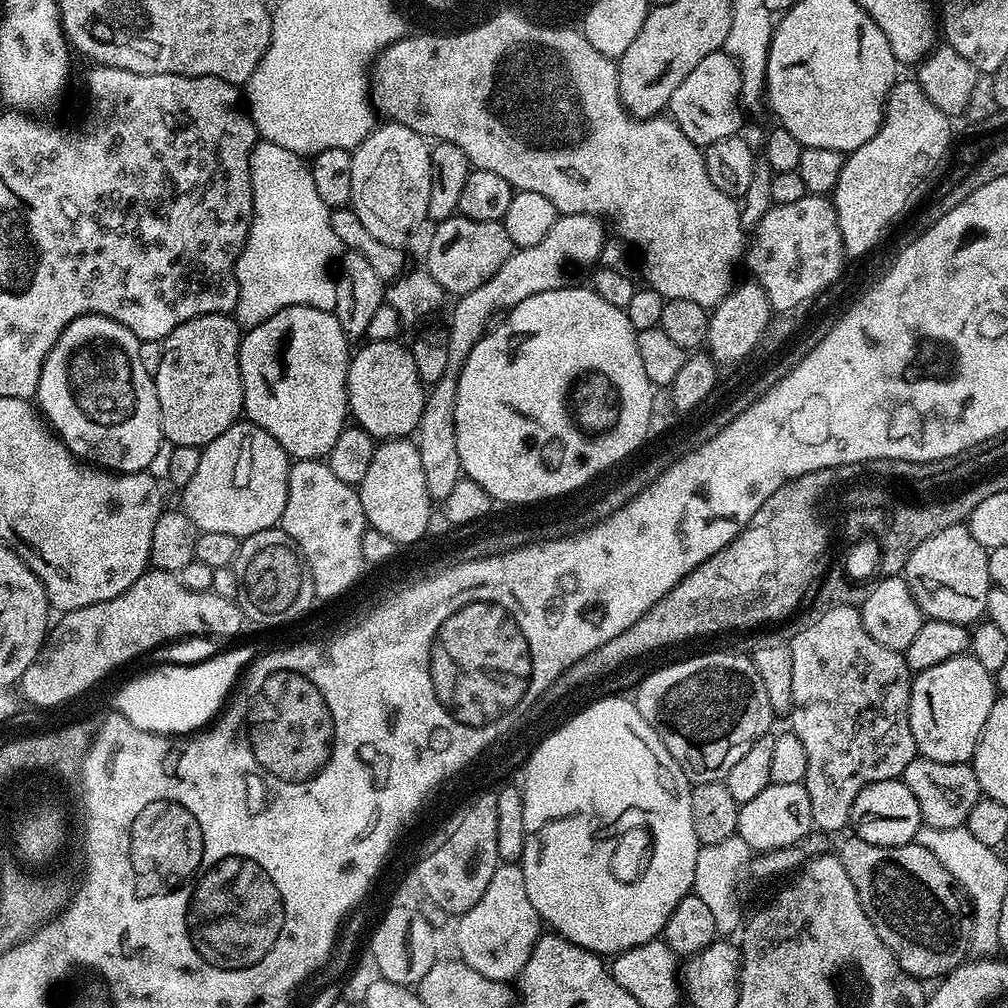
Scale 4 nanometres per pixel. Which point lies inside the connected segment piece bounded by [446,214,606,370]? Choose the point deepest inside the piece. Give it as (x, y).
(575, 241)

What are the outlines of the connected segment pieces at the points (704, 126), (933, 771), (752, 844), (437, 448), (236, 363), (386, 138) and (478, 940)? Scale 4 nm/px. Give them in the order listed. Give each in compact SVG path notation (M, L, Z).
M723 50L714 54L706 54L690 75L682 78L682 86L674 90L674 98L670 98L667 106L671 119L697 146L707 146L722 138L737 135L740 129L740 74L739 66Z
M917 755L910 766L906 766L902 779L918 802L921 821L930 828L950 830L965 827L970 818L970 810L974 810L974 806L982 799L978 778L971 763L934 762Z
M768 784L762 794L750 798L740 806L736 835L746 842L753 853L763 854L779 848L797 847L808 835L813 835L810 814L810 794L806 794L803 784Z
M449 374L438 378L438 382L431 385L430 391L427 393L420 426L414 436L418 458L422 458L422 471L426 474L426 490L434 502L443 502L450 494L450 490L454 490L454 486L462 478L462 469L458 458L456 423L454 422L457 394L458 375Z
M215 312L190 318L164 337L164 353L160 356L160 365L154 368L163 439L174 446L203 449L241 419L244 410L241 335L242 329L231 315Z
M385 121L384 124L380 123L373 127L370 135L367 136L361 142L356 149L351 151L351 164L350 164L350 184L351 184L351 208L358 214L358 220L362 222L362 226L366 228L371 235L373 235L376 241L384 242L386 245L394 245L396 247L401 247L403 241L421 221L424 222L427 219L428 208L429 208L429 198L430 198L430 186L432 185L432 157L431 157L431 147L427 142L427 139L423 136L417 134L416 131L412 130L410 127L406 126L404 123L398 123L396 121Z
M502 862L496 868L486 892L459 917L456 930L461 963L494 981L511 983L519 979L522 969L542 934L542 921L526 891L523 867L516 862Z

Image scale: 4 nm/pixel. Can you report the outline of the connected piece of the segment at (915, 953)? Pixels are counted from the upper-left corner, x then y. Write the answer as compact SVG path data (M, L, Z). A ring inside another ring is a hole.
M849 838L838 849L838 855L842 866L846 866L846 874L850 874L850 882L854 882L866 918L870 918L874 930L878 930L878 938L882 938L902 970L921 982L936 982L965 963L972 947L972 917L950 870L946 870L926 846L915 842L902 846L874 846L865 840Z

